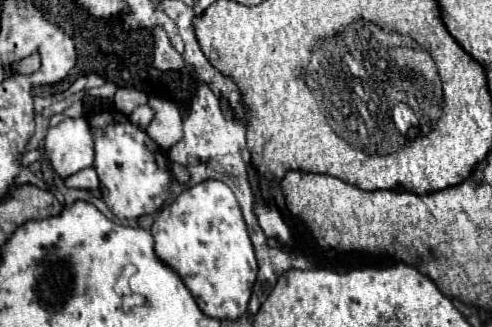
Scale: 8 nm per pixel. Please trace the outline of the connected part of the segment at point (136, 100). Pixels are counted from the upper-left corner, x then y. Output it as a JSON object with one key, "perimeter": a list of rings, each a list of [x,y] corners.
{"perimeter":[[[120,87],[114,95],[114,107],[124,115],[130,115],[130,107],[138,107],[146,101],[148,101],[148,95],[132,87]]]}

